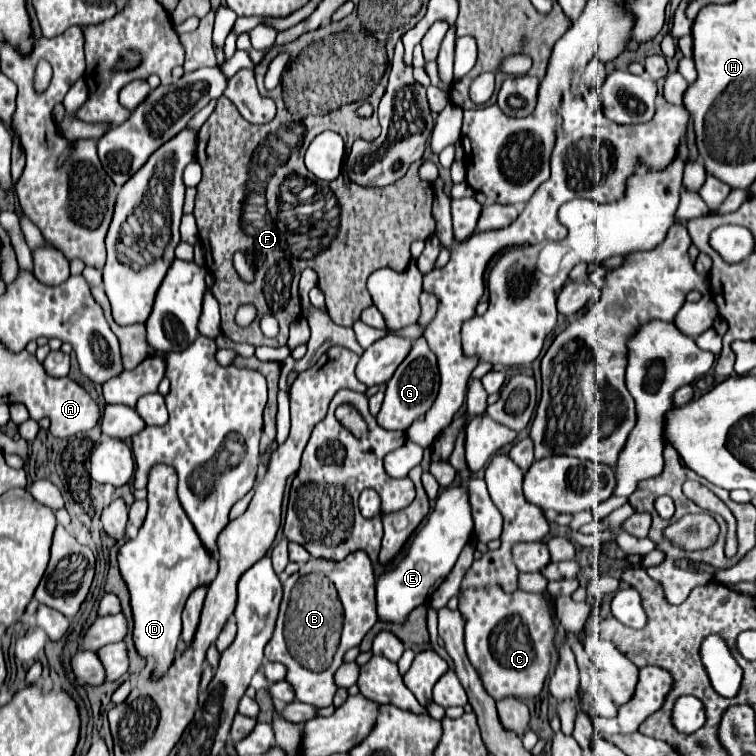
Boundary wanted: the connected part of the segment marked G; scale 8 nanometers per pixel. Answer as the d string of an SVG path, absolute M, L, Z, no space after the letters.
M418 338L412 346L412 352L406 356L406 360L398 366L394 376L388 382L386 396L382 402L382 408L376 416L378 426L386 430L408 430L422 414L430 410L430 406L436 400L440 388L440 376L438 376L438 360L434 352L430 352L430 346L424 338Z

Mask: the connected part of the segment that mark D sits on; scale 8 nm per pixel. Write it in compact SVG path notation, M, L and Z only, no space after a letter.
M162 464L152 468L150 478L148 478L148 516L146 516L138 536L134 540L128 540L118 550L120 572L128 584L130 604L132 604L132 612L134 612L134 644L136 644L138 654L148 658L148 662L154 664L154 676L162 676L174 660L178 636L182 630L180 616L182 616L182 610L184 610L184 604L186 604L190 592L200 584L212 582L218 572L218 564L202 546L194 526L190 524L184 508L180 506L176 492L178 492L178 474L174 472L174 468L162 466Z

